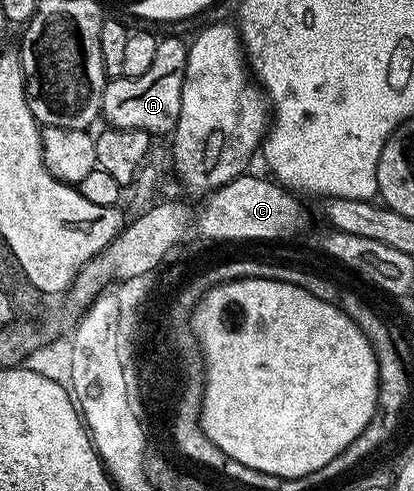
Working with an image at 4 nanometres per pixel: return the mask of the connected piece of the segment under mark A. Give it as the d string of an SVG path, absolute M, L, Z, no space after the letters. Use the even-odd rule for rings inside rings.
M160 38L158 53L149 70L142 72L142 76L125 78L116 76L113 80L105 81L102 108L100 113L103 121L109 127L121 130L134 128L144 130L147 134L159 136L167 135L176 129L176 121L182 108L182 84L186 72L189 43L180 38Z

